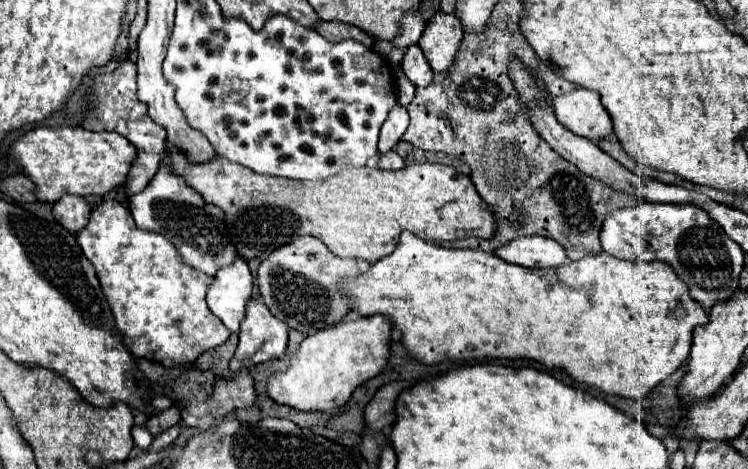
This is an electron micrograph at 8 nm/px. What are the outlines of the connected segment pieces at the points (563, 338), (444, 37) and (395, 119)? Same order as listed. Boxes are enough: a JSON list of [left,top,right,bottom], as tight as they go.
[[339,232,709,398],[419,12,463,72],[379,104,409,152]]

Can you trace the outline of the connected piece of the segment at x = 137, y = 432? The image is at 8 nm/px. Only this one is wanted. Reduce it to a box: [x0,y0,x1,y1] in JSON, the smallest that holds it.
[133,426,153,450]

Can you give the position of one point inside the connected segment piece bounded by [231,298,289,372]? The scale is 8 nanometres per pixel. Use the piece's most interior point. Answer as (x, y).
(261, 337)

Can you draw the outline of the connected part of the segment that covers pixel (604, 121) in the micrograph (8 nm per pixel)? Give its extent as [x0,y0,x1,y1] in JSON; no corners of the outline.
[553,88,613,142]

